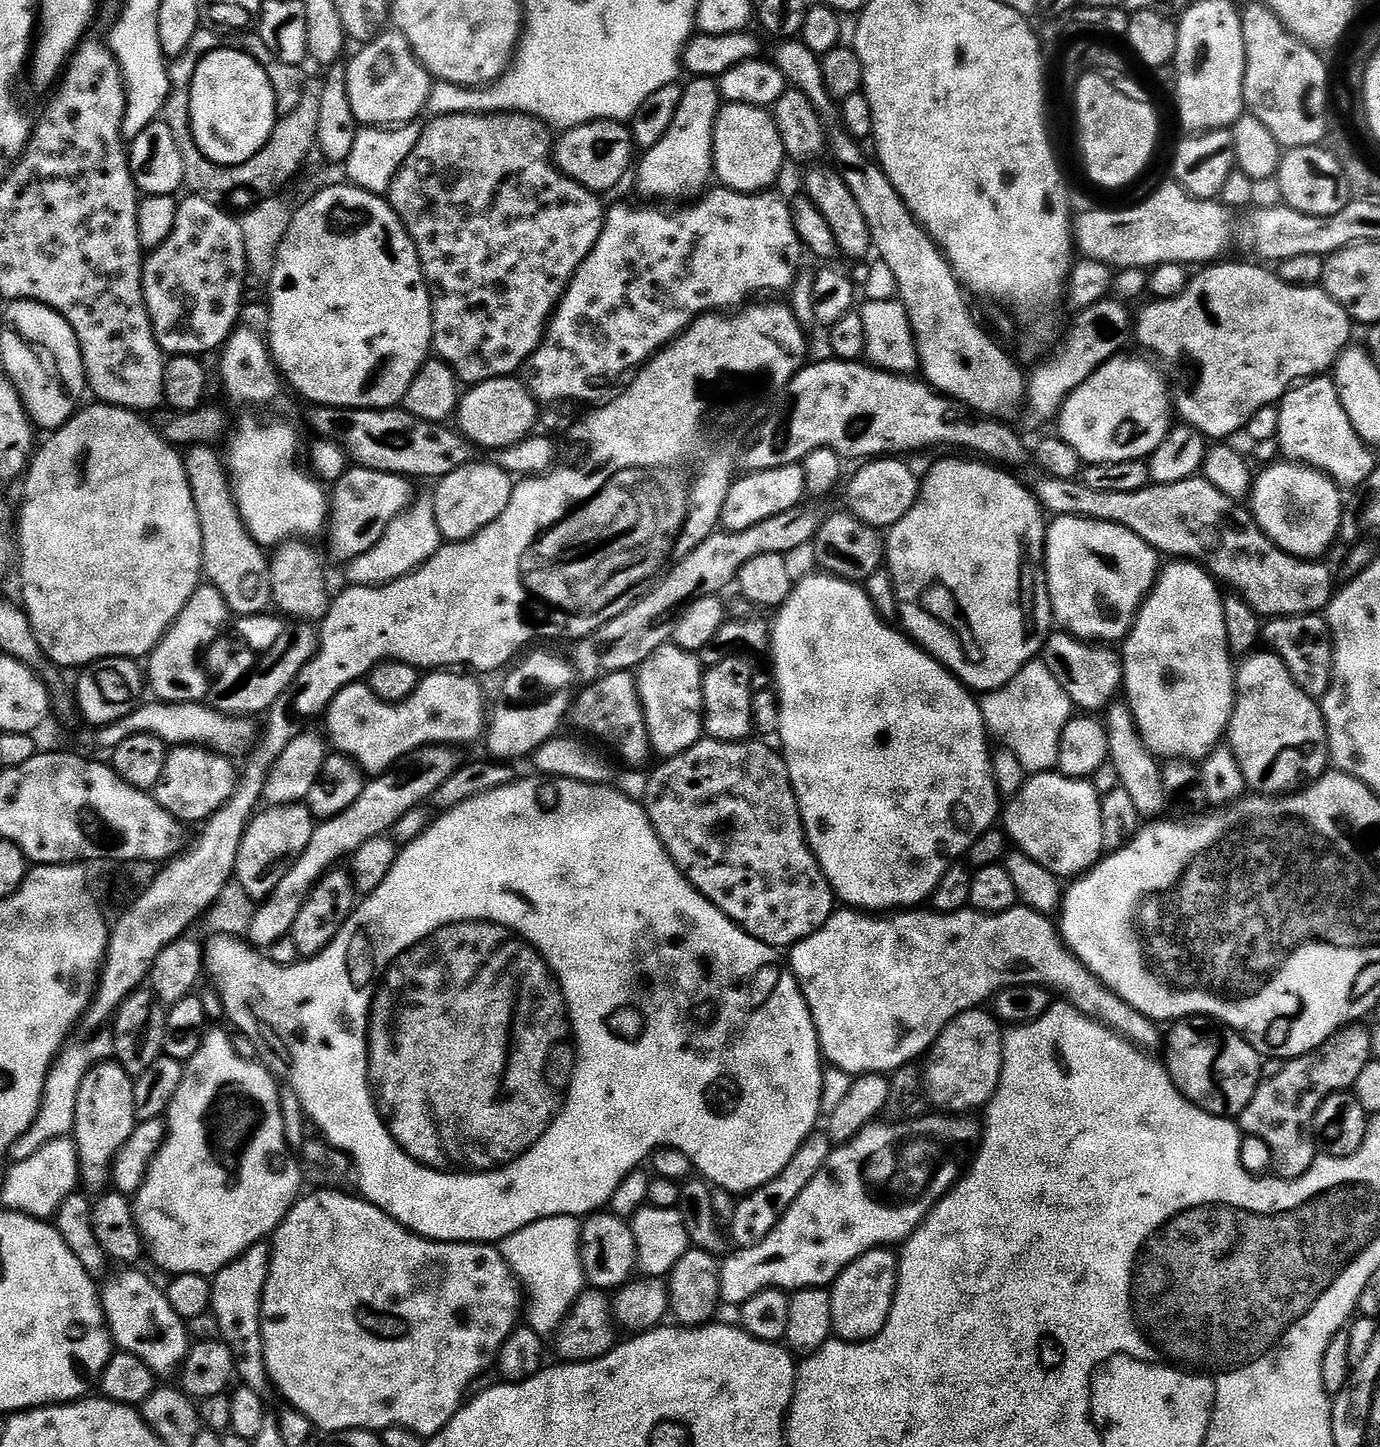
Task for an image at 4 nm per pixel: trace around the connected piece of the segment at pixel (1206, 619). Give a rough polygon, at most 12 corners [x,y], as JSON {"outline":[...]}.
{"outline":[[1168,562],[1122,644],[1142,742],[1203,762],[1236,705],[1225,597]]}

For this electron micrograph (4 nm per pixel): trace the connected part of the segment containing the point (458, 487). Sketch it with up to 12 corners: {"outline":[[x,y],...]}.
{"outline":[[473,462],[435,485],[445,541],[468,540],[506,510],[513,477]]}

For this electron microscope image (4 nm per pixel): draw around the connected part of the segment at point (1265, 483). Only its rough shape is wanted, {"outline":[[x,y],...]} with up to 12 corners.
{"outline":[[1273,462],[1255,477],[1256,525],[1309,562],[1346,505],[1325,472]]}

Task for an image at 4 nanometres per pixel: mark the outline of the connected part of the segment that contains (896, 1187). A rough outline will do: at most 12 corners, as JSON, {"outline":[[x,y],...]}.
{"outline":[[975,1119],[867,1124],[720,1299],[828,1288],[956,1187]]}

